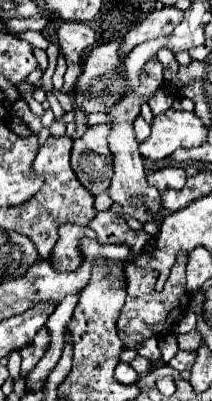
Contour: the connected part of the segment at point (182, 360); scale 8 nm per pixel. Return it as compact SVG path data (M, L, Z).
M178 350L178 354L168 362L174 370L182 372L182 370L190 370L192 368L192 360L196 358L196 352L184 352L184 350Z

